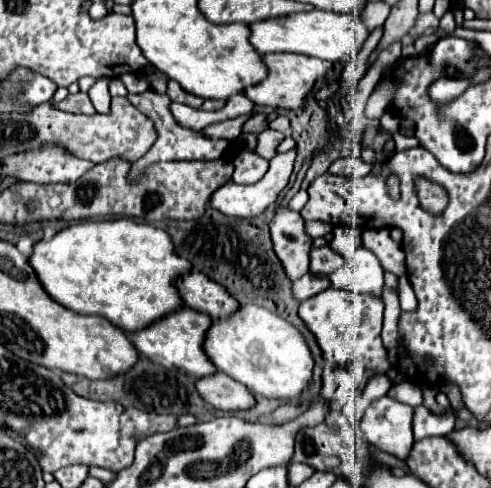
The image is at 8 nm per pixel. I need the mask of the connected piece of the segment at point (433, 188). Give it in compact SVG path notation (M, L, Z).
M425 178L415 180L415 192L417 192L421 208L433 216L441 216L449 204L447 190L431 180L425 180Z

